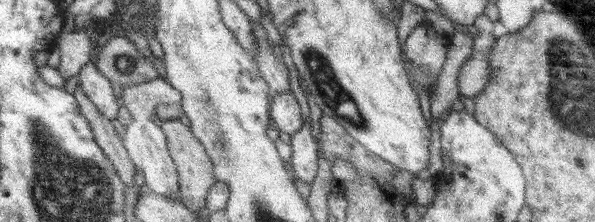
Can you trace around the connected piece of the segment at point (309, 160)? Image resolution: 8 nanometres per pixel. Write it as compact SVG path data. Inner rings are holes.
M304 122L302 129L291 140L293 156L291 163L294 167L293 179L310 183L317 172L316 150L310 131L310 122Z

